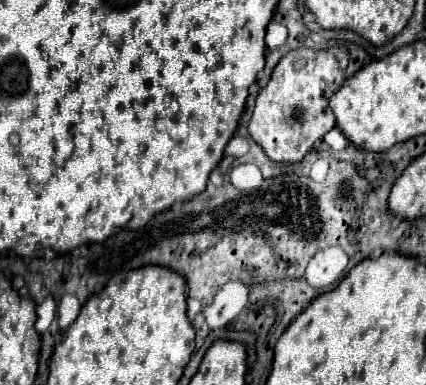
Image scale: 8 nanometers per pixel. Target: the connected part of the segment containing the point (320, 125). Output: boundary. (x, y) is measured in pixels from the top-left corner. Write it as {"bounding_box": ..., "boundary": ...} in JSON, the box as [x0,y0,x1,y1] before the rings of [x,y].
{"bounding_box":[248,46,348,164],"boundary":[[[342,46],[328,50],[298,48],[288,52],[278,62],[270,82],[256,98],[256,106],[248,124],[252,140],[266,152],[270,160],[284,164],[300,162],[304,154],[336,126],[336,118],[328,106],[328,100],[342,86],[346,66],[348,52]]]}

